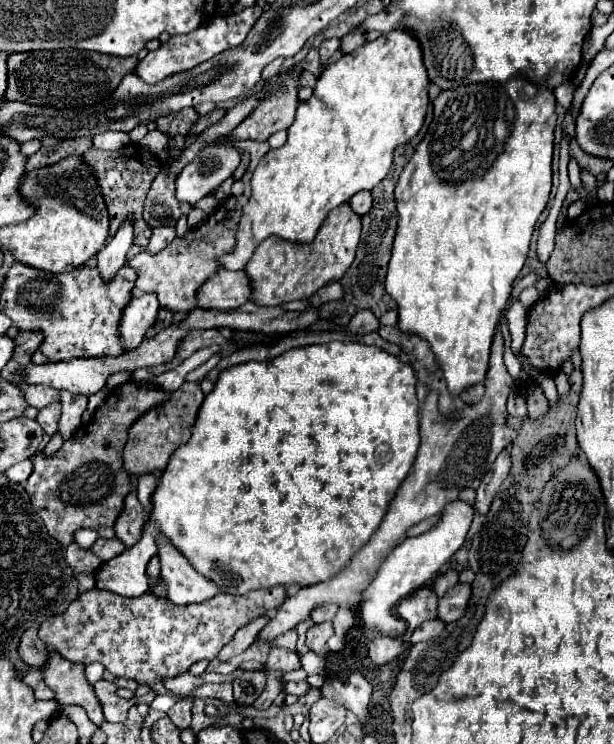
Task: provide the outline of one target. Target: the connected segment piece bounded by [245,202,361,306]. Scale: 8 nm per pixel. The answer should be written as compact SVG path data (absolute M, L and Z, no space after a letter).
M345 202L327 214L315 240L309 244L287 242L279 236L265 238L245 266L245 272L249 274L253 284L251 300L261 306L279 306L281 302L309 298L325 284L339 280L355 258L359 234L361 216L355 216L355 212L351 212L349 208L349 202Z

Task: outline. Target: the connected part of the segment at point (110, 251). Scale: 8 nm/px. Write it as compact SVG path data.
M127 216L117 234L111 236L107 244L103 244L103 248L97 252L99 260L97 268L105 280L111 280L111 276L115 276L115 272L125 266L127 250L131 248L131 244L133 244L133 218Z

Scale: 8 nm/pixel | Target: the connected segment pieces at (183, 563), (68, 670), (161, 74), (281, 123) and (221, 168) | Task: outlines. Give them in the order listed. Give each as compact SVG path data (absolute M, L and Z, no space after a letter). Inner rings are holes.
M159 540L159 560L161 560L161 582L167 588L167 598L173 604L193 604L213 598L219 588L201 576L191 564L181 556L179 550L171 548L169 542Z
M49 652L47 664L41 668L45 684L55 692L55 700L65 704L79 704L87 710L89 720L101 728L105 716L101 712L101 704L93 692L93 686L85 678L85 666L73 664L59 656L57 652Z
M251 6L251 8L245 8L237 14L229 14L229 16L213 16L211 20L207 20L207 24L201 24L195 32L191 34L183 34L183 36L171 36L169 42L161 44L155 52L149 52L143 60L139 60L137 68L135 68L135 74L145 80L147 84L157 84L159 80L165 80L167 76L173 76L177 72L185 72L209 58L213 58L215 54L223 52L223 50L229 50L229 48L235 48L239 46L245 36L249 34L251 26L255 24L255 20L263 14L263 8L261 6Z
M295 76L285 80L285 88L271 94L253 114L247 116L231 134L229 142L237 140L257 140L263 142L279 130L287 130L293 124L297 110L297 80Z
M211 144L199 152L199 156L177 176L175 198L179 202L197 204L209 196L223 180L227 180L241 162L241 154L235 146Z

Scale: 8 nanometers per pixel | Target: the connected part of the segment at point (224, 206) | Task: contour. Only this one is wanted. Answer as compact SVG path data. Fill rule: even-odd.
M229 196L223 200L213 214L207 216L207 220L195 228L189 230L183 238L175 238L173 244L169 244L159 254L139 252L133 260L127 261L127 265L137 270L137 282L133 288L133 296L143 296L147 292L157 294L159 304L163 308L169 308L173 312L189 312L195 308L195 292L197 288L213 276L213 272L219 272L223 266L219 264L219 258L227 252L233 252L235 248L235 234L237 224L241 218L241 210L247 204L245 196Z

